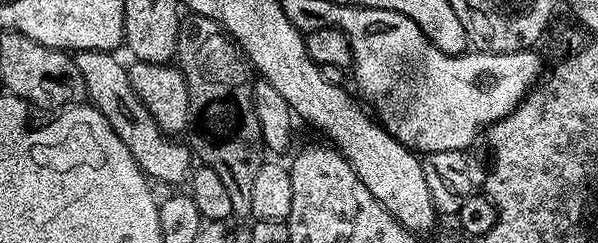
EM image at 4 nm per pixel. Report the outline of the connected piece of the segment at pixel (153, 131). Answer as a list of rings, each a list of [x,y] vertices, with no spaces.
[[[86,50],[75,53],[74,59],[85,83],[87,99],[92,107],[98,109],[110,122],[114,134],[126,142],[126,150],[134,154],[134,162],[144,171],[144,175],[153,181],[161,180],[164,184],[180,184],[189,179],[194,168],[194,153],[187,143],[175,144],[169,133],[162,131],[158,122],[146,110],[138,98],[134,86],[130,86],[127,67],[115,60],[112,52]]]

